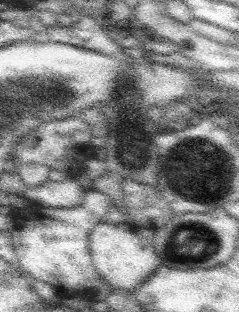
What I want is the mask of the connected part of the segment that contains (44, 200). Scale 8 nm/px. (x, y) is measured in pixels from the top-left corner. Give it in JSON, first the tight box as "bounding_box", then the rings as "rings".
{"bounding_box":[23,179,87,209],"rings":[[[48,179],[39,187],[27,187],[23,197],[28,203],[39,204],[43,208],[73,209],[85,200],[87,191],[77,179],[55,182]]]}

